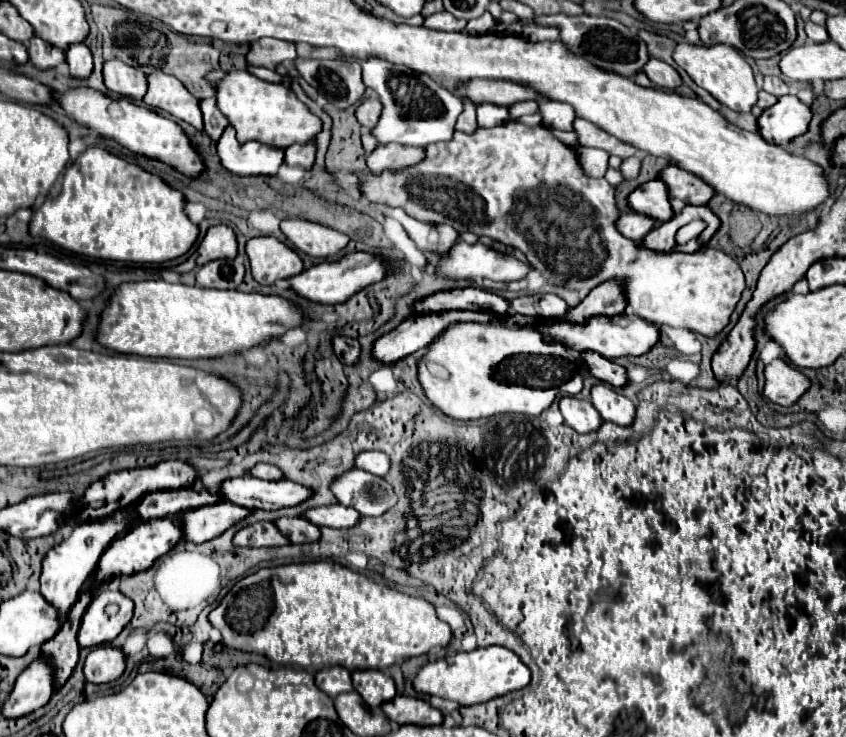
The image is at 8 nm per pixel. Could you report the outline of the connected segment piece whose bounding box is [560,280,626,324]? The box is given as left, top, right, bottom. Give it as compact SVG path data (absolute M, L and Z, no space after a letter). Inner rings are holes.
M610 280L606 284L600 284L594 288L578 306L570 308L566 316L560 320L572 322L572 324L586 324L592 316L616 316L622 314L626 308L624 290L618 282Z

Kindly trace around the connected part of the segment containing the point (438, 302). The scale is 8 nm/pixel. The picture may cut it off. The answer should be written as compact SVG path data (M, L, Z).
M464 288L464 290L446 290L434 296L428 296L416 304L416 314L424 312L444 312L444 310L476 310L490 314L508 314L508 300L482 290L482 288Z

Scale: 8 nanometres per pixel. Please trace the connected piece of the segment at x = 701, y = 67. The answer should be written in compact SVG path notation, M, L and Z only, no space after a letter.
M678 44L674 50L674 60L680 68L688 72L688 76L704 90L708 90L720 104L728 106L736 112L750 112L758 102L758 86L754 82L752 68L748 62L736 52L732 46L716 44L716 46L692 46Z

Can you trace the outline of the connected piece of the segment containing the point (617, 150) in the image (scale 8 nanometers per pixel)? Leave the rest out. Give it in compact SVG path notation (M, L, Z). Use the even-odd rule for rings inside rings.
M578 118L578 120L574 122L574 130L576 130L576 134L578 134L580 146L600 148L600 150L606 150L608 154L620 156L622 160L624 160L624 158L630 158L630 156L634 156L634 154L642 154L640 150L632 148L630 144L624 144L622 140L616 140L616 136L606 134L602 128L598 128L596 124L592 124L590 120Z

